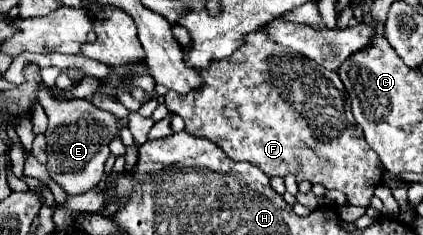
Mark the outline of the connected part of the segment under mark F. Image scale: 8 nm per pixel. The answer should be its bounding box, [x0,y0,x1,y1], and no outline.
[166,31,384,207]

